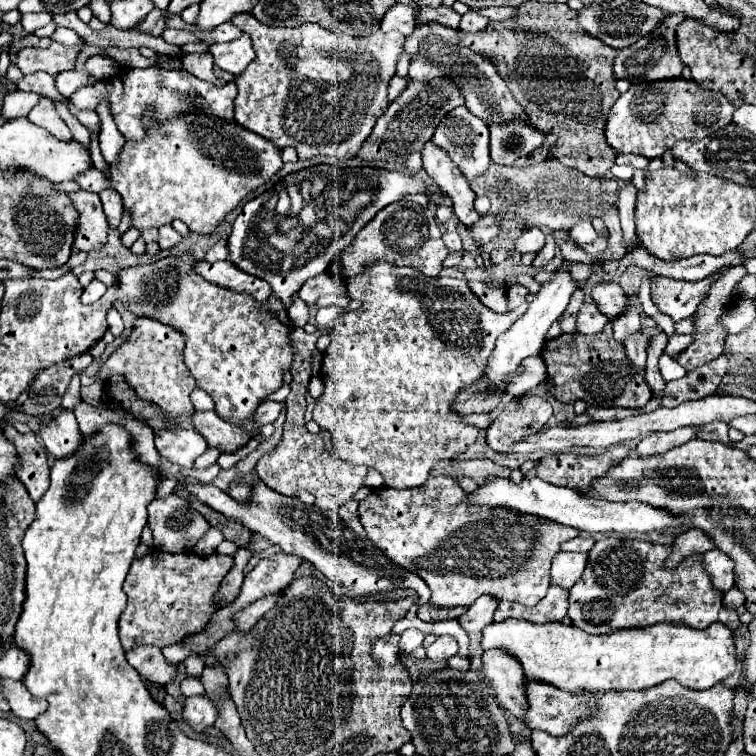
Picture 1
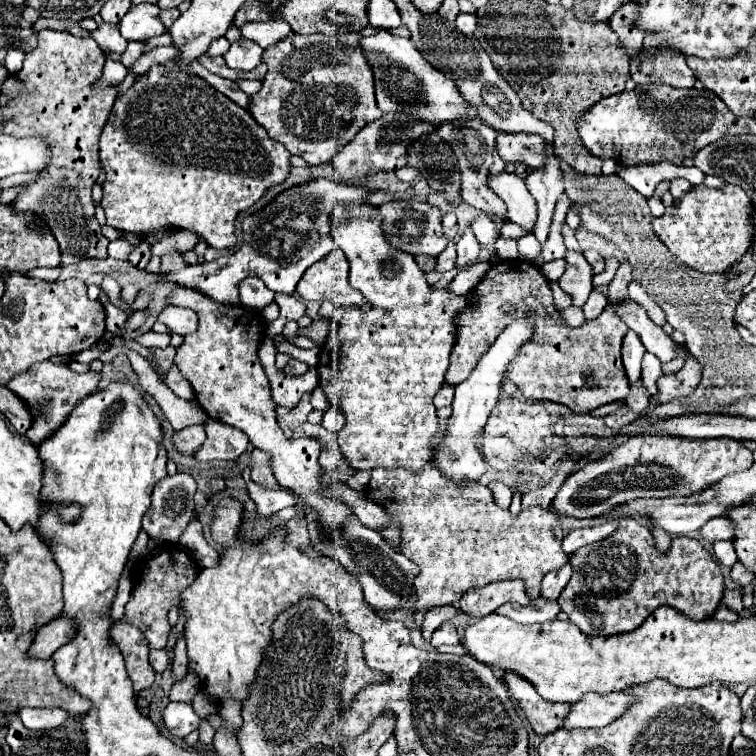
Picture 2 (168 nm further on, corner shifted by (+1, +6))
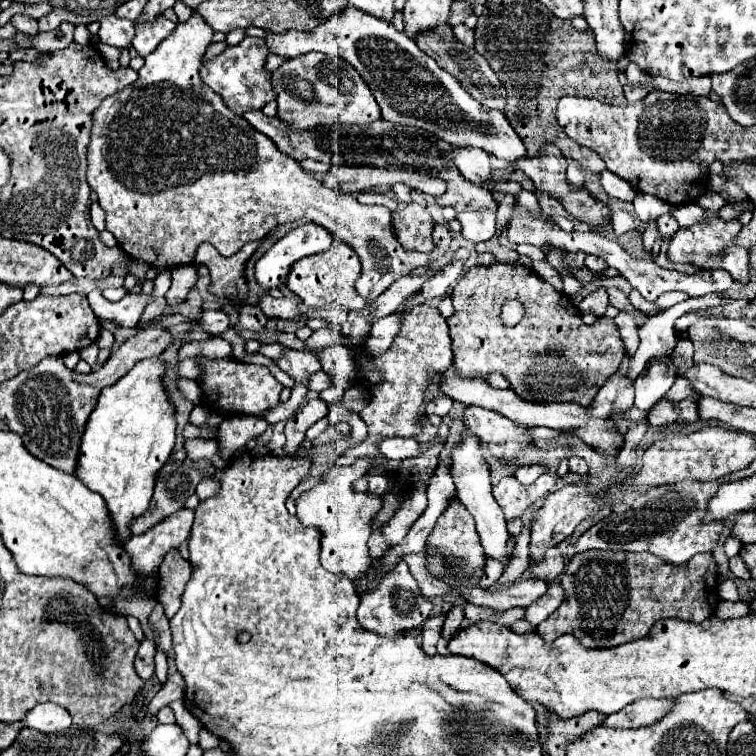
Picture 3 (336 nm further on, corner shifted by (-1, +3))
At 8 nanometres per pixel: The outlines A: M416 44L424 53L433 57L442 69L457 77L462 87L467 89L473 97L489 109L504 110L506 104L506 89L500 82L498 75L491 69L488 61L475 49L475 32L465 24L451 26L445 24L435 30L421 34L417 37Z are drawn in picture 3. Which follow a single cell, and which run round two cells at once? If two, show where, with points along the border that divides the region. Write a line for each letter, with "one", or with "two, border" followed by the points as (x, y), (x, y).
A: two, border (453, 26), (453, 36), (460, 42), (474, 48)

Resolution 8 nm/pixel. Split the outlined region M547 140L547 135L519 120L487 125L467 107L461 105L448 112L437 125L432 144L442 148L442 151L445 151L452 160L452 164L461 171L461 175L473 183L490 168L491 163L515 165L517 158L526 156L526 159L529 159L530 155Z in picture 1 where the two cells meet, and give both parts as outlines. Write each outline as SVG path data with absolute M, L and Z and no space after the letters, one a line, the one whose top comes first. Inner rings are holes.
M464 105L457 106L441 120L432 137L432 144L442 148L470 183L483 175L492 163L490 158L490 130L486 122L475 116Z
M516 120L488 125L490 130L490 158L499 165L515 165L517 158L530 158L537 148L548 140L527 123Z

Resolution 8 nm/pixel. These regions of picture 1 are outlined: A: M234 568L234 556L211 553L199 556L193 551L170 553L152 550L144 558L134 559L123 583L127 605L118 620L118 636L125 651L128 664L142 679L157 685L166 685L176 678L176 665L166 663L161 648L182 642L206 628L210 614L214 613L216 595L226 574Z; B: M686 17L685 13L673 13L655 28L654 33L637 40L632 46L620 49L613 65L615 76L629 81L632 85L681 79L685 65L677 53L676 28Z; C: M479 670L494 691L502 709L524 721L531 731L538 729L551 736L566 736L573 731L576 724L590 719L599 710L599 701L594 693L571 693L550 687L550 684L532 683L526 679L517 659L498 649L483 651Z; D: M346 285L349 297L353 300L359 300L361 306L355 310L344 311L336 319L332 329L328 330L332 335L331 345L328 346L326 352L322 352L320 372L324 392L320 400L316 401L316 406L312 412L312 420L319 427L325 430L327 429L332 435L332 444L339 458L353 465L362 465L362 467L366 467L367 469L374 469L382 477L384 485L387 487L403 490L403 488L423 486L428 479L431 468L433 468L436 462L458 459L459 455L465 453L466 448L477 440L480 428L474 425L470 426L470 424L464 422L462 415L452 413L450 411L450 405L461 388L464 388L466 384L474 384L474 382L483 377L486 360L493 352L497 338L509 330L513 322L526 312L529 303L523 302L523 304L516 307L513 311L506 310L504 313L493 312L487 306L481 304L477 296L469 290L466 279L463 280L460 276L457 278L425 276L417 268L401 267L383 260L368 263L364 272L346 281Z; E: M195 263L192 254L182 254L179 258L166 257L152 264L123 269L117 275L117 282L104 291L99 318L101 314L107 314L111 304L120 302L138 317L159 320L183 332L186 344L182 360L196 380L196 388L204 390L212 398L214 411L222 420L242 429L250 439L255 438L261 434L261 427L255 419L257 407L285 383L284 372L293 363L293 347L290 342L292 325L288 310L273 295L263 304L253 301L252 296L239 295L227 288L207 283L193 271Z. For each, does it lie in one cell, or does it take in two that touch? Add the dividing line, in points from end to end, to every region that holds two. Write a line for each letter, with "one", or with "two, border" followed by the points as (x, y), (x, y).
A: two, border (160, 649), (153, 645), (137, 644), (125, 651)
B: one
C: two, border (527, 680), (525, 682), (525, 690), (527, 692), (528, 708), (524, 720)
D: one
E: one

